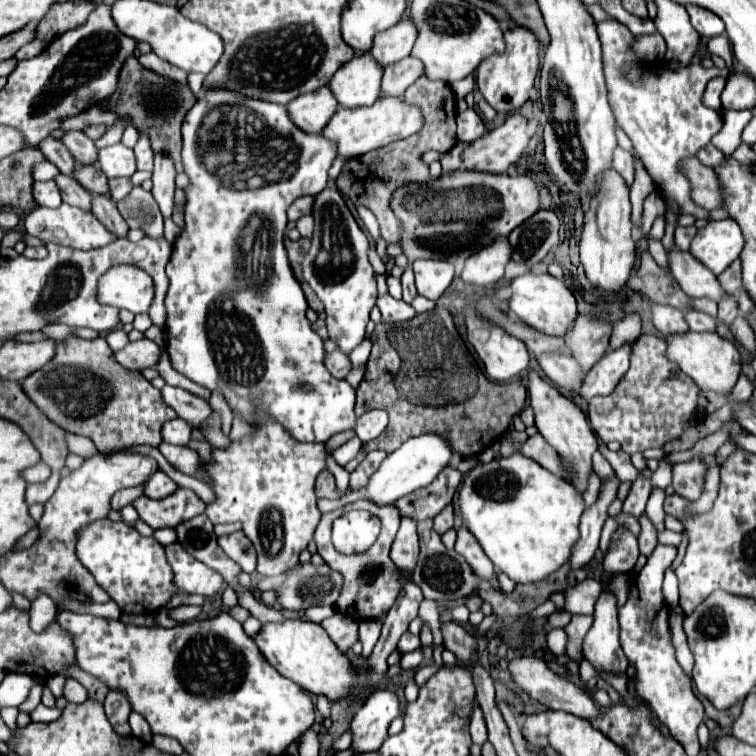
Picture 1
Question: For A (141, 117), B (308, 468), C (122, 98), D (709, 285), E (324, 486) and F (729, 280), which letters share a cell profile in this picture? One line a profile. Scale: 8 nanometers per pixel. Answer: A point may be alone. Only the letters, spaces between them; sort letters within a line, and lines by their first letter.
A C
B
D
E
F

